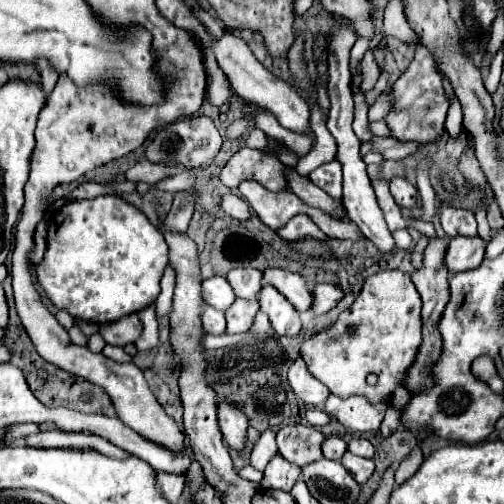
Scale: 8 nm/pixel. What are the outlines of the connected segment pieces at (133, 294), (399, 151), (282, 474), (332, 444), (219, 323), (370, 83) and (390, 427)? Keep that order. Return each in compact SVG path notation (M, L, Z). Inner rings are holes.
M99 195L95 199L67 203L63 215L57 215L53 223L53 231L47 233L45 259L35 265L35 275L41 289L57 309L65 309L73 317L103 325L137 313L157 299L159 281L169 263L169 247L163 233L155 229L137 207L117 195Z
M371 137L369 141L361 143L361 155L367 155L373 149L377 149L383 159L403 159L407 155L413 155L421 147L417 143L399 143L391 137Z
M281 455L273 457L269 461L269 465L263 471L263 481L261 487L263 489L279 489L279 491L291 491L293 483L297 481L297 477L301 475L301 469L289 461L285 461Z
M327 437L325 443L323 443L323 455L327 459L339 461L345 451L347 451L347 443L343 439L339 439L339 437Z
M205 307L203 315L201 315L201 323L203 323L205 333L211 333L211 335L225 333L225 315L223 315L223 311L217 311L213 307Z
M367 51L361 61L361 67L364 74L364 80L361 85L362 92L371 90L378 81L380 69L375 61L372 52Z
M392 406L389 407L379 427L379 431L383 437L389 437L397 431L400 415L401 412L399 410L396 410Z

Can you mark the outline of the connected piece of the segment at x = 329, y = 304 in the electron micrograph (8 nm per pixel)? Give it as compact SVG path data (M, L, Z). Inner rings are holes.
M319 283L311 289L313 301L311 301L311 311L313 315L323 315L327 311L331 311L343 297L343 291L337 285L327 285L327 283Z

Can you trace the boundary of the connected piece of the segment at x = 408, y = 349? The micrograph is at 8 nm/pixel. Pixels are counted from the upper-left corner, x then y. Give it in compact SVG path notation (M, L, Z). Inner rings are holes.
M381 271L365 279L363 289L359 291L355 303L345 309L335 325L331 325L325 331L315 333L301 345L301 355L309 367L309 371L329 387L329 391L337 397L349 397L349 395L365 395L371 403L377 403L381 399L389 399L395 385L403 381L403 375L407 367L413 363L417 347L421 343L421 299L411 283L411 275L403 271ZM369 373L375 373L379 377L377 385L367 385L365 377Z

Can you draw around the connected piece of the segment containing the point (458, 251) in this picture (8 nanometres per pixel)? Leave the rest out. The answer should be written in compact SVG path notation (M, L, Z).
M453 237L447 243L447 271L449 275L461 273L461 271L471 271L481 265L485 253L485 243L479 237Z

